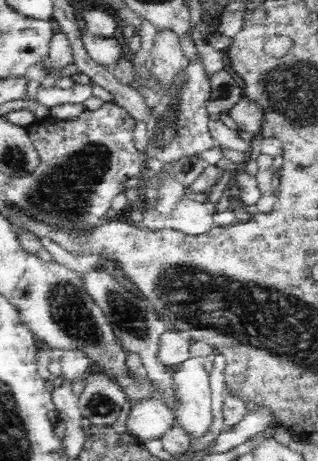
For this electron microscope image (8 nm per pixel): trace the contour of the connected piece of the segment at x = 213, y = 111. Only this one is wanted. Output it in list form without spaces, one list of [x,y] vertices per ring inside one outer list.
[[[221,69],[210,78],[210,102],[207,106],[209,117],[218,118],[232,111],[234,104],[244,97],[246,83],[243,78]]]

